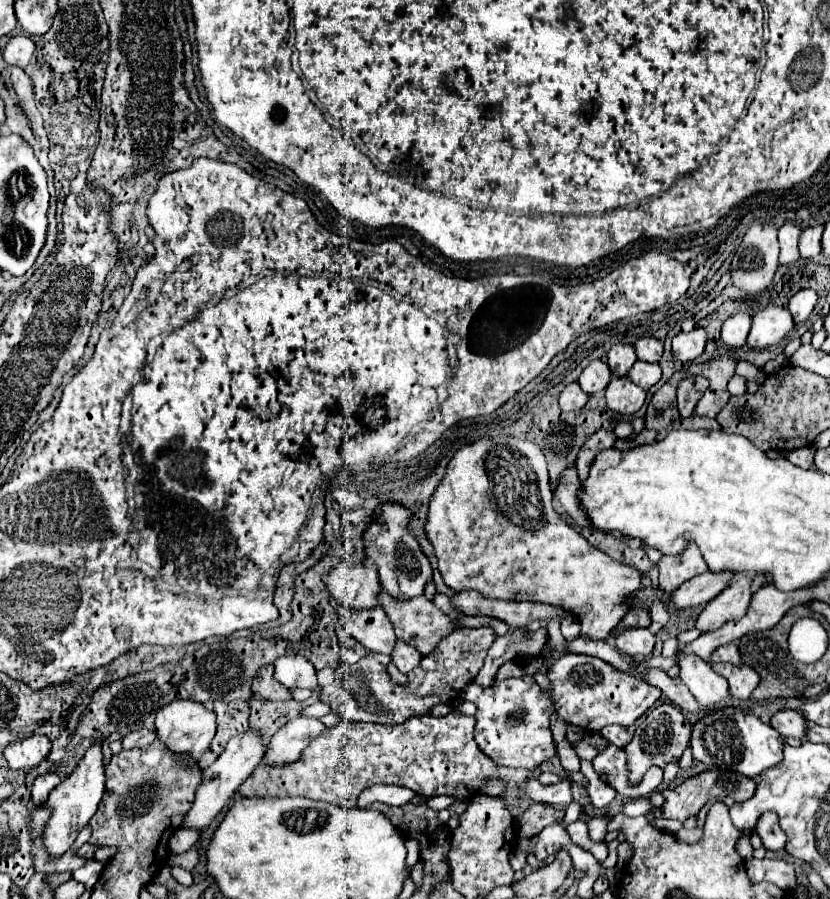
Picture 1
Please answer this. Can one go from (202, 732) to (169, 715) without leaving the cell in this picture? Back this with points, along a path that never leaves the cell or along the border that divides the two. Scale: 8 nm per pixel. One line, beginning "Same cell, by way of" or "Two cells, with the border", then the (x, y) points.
Same cell, by way of (186, 725)

